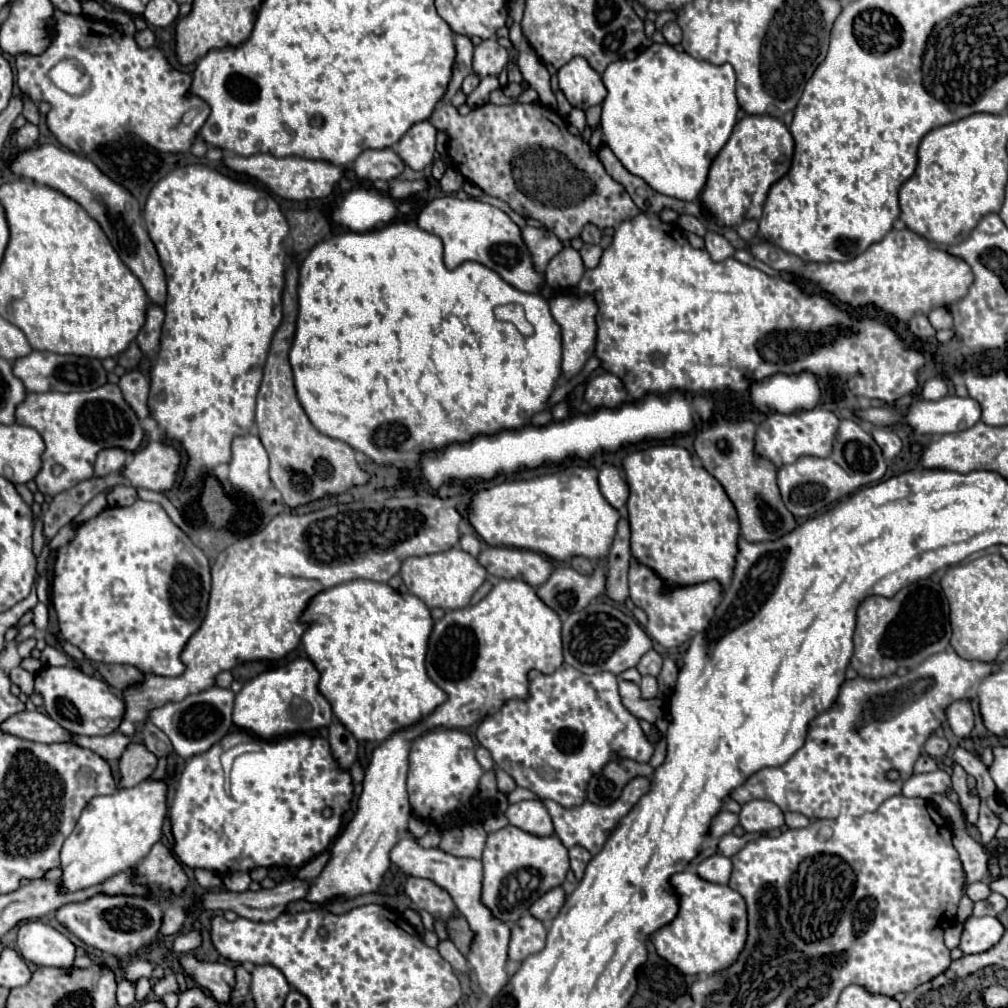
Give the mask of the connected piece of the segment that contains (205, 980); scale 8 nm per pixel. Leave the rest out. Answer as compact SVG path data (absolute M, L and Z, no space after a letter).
M181 955L179 963L185 975L189 975L199 987L209 989L219 1003L229 1003L229 991L235 985L233 967L213 961L201 961L193 955Z

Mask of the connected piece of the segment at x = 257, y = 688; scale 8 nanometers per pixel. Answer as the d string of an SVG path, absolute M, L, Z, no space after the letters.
M295 659L283 667L265 671L255 679L247 681L243 689L237 693L233 723L239 729L249 731L263 741L271 741L293 733L309 733L315 731L317 727L327 727L333 721L333 713L327 699L319 693L317 683L319 683L319 671L309 659Z

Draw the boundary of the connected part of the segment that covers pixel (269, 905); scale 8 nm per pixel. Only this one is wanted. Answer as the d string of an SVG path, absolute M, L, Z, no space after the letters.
M283 881L273 889L261 891L243 891L243 893L205 893L203 895L203 909L221 909L221 911L235 911L239 917L251 921L273 921L277 915L285 911L291 901L303 899L309 889L309 881Z

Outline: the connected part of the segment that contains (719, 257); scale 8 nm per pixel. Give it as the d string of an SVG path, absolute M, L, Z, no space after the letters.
M709 231L705 235L705 249L713 261L725 261L727 257L733 257L733 253L735 253L733 245L723 235L713 233L713 231Z

